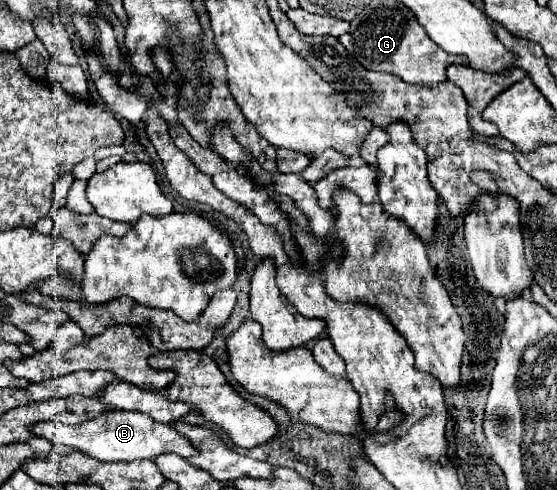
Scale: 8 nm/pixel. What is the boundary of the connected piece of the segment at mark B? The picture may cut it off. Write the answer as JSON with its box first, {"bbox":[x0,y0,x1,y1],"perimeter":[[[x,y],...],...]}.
{"bbox":[31,410,197,462],"perimeter":[[[115,410],[115,412],[107,412],[105,416],[99,416],[95,420],[77,424],[77,426],[67,426],[67,424],[57,424],[57,422],[43,422],[43,424],[35,424],[31,428],[37,436],[51,440],[53,444],[67,444],[71,448],[77,448],[79,452],[99,458],[99,460],[123,460],[123,462],[131,462],[131,460],[153,460],[161,454],[169,454],[175,452],[183,458],[191,458],[197,456],[197,450],[193,448],[193,444],[189,444],[189,440],[185,440],[185,436],[181,436],[181,432],[177,432],[173,428],[173,424],[161,424],[155,422],[151,416],[145,416],[141,412],[125,412],[125,410]]]}

